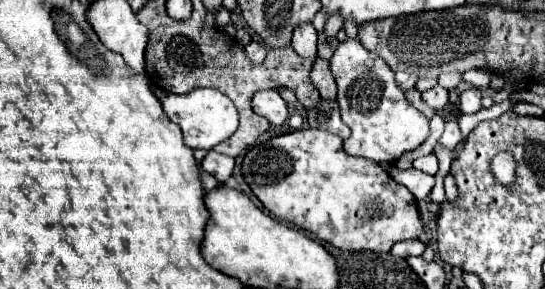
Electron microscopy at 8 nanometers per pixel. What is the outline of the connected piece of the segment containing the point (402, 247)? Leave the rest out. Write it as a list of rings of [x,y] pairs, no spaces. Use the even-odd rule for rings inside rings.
[[[404,240],[404,242],[398,242],[398,244],[394,244],[394,248],[390,250],[394,256],[404,256],[404,258],[408,258],[408,256],[422,256],[422,252],[426,250],[426,246],[424,246],[424,242],[422,240]]]

